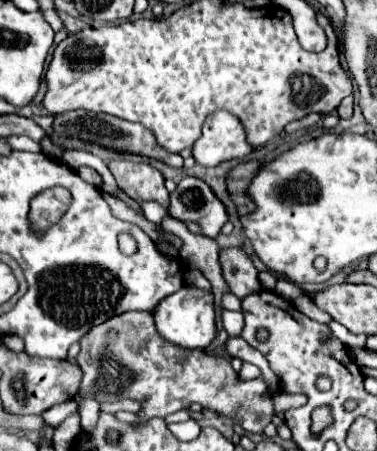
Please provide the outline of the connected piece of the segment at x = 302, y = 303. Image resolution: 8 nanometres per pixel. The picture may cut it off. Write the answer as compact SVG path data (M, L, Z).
M308 296L296 298L294 304L296 304L296 308L298 308L300 312L304 312L304 314L306 314L308 318L312 318L312 320L318 320L318 322L324 322L324 324L330 324L330 322L332 322L330 314L326 314L324 310L320 310Z

